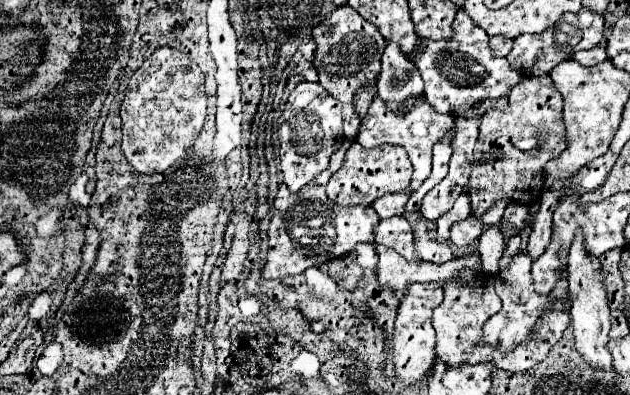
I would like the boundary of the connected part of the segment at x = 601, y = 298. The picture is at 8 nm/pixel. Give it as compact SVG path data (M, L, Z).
M577 231L571 247L569 247L569 293L571 293L571 319L573 319L573 337L575 337L575 347L583 355L583 359L589 363L593 369L611 369L611 355L607 349L609 343L609 329L611 329L611 319L609 319L609 303L607 303L607 291L603 285L603 275L601 275L601 263L599 259L593 259L585 251L585 239L581 239L581 231Z

